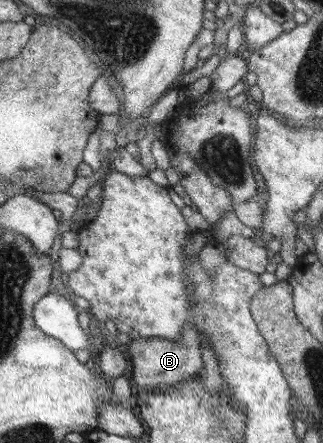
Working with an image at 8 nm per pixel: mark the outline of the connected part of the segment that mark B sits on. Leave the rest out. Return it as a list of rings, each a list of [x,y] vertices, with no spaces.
[[[192,323],[185,324],[181,329],[180,340],[169,341],[154,338],[132,339],[126,346],[131,358],[131,381],[141,394],[146,391],[172,387],[185,380],[192,380],[195,376],[201,376],[203,363],[199,351],[198,331]]]

